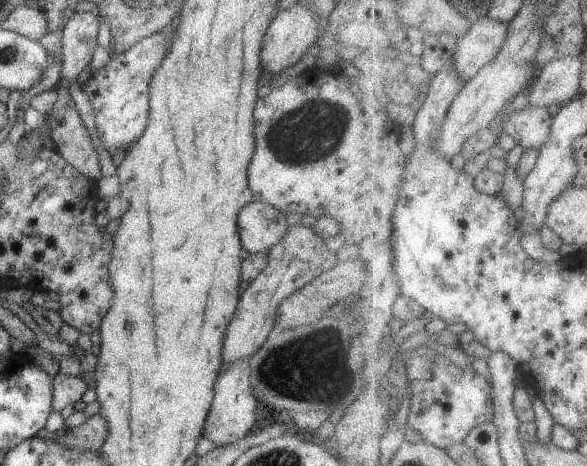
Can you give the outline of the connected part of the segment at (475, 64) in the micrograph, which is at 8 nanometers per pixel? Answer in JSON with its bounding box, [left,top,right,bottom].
[455,16,511,82]

